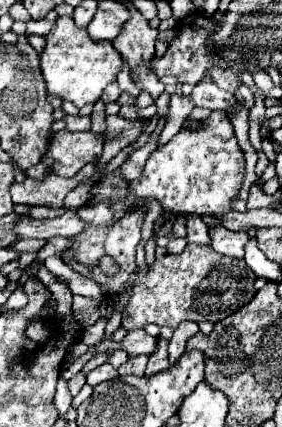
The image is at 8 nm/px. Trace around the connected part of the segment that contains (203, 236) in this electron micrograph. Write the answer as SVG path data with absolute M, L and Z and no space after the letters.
M187 214L185 216L185 226L187 226L187 242L193 244L209 244L209 226L201 220L201 216Z

